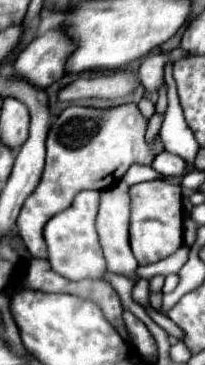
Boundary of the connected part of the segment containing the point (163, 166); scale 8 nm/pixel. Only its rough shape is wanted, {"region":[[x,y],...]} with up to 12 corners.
{"region":[[162,152],[150,164],[158,174],[186,174],[186,160]]}

